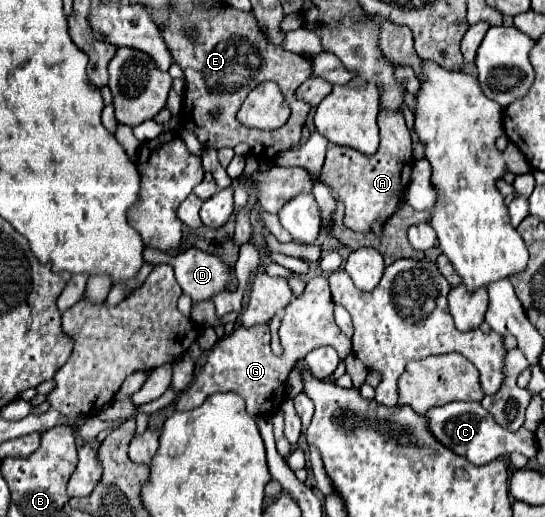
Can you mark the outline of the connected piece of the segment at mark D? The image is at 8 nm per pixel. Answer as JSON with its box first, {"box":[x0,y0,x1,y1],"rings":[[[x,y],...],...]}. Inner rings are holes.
{"box":[142,248,230,302],"rings":[[[144,248],[142,254],[144,262],[148,264],[168,262],[176,272],[178,284],[182,286],[184,294],[192,298],[192,302],[202,302],[216,296],[226,288],[230,278],[228,266],[218,256],[196,248],[180,252],[178,256],[168,256],[152,248]]]}

